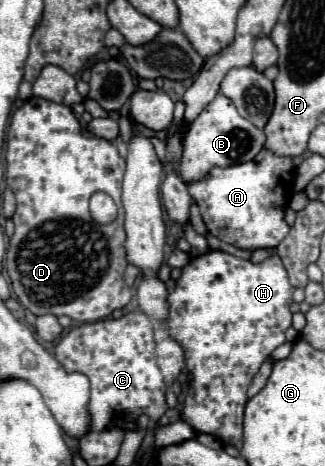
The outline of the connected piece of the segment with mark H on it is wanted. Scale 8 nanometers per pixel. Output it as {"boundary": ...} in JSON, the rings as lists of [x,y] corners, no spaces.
{"boundary":[[[208,250],[182,268],[176,290],[168,296],[166,326],[170,338],[184,348],[186,368],[192,375],[180,418],[196,432],[242,448],[246,390],[262,362],[286,342],[286,330],[292,326],[292,292],[294,286],[280,256],[254,264]]]}

